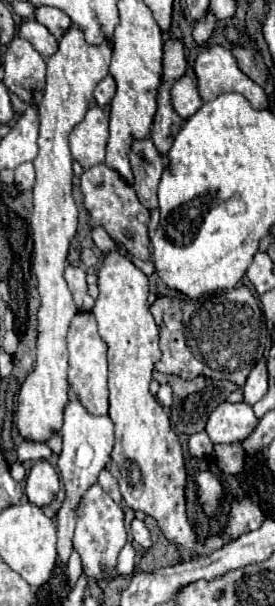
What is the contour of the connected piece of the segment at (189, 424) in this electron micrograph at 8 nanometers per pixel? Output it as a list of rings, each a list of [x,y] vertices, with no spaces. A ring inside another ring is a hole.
[[[153,373],[153,379],[157,379],[159,383],[169,383],[173,387],[175,393],[175,403],[171,409],[171,425],[177,433],[183,433],[187,437],[199,433],[205,429],[205,421],[209,419],[209,413],[213,413],[213,409],[217,405],[221,405],[221,401],[225,401],[229,397],[229,393],[233,393],[237,389],[235,383],[231,381],[213,381],[209,377],[197,377],[193,381],[183,381],[177,375],[161,375],[161,373]],[[191,397],[191,407],[185,407],[187,399]]]

